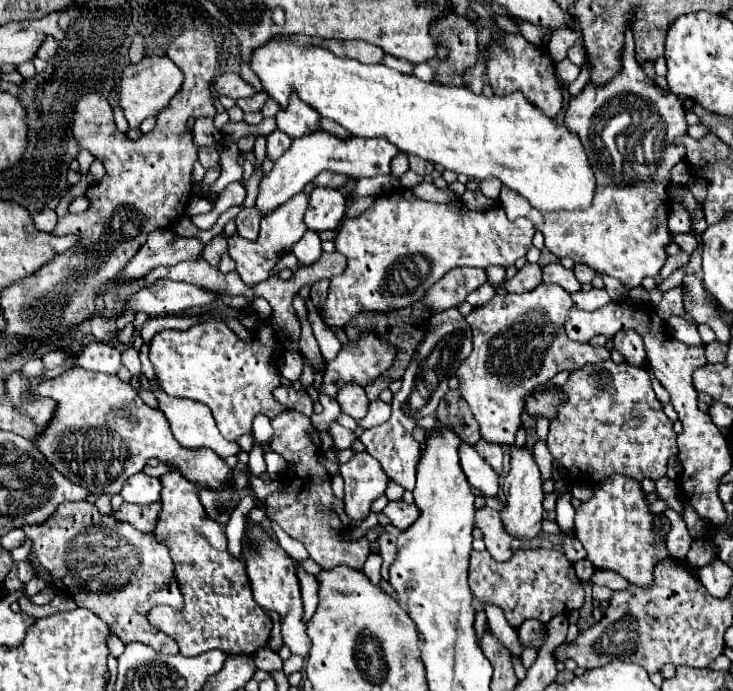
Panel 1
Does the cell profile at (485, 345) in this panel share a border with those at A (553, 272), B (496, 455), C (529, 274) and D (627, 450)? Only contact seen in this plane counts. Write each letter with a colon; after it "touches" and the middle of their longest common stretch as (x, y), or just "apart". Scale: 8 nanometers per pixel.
A: touches (558, 285)
B: touches (492, 443)
C: touches (525, 291)
D: touches (588, 364)

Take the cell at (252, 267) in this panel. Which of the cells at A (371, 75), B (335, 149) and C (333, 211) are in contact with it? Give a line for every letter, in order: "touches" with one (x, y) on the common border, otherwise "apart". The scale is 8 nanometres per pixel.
A: apart
B: touches (281, 203)
C: touches (304, 212)

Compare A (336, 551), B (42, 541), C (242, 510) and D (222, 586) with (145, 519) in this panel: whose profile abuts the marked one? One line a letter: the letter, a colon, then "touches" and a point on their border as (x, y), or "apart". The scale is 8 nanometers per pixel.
A: apart
B: touches (131, 525)
C: apart
D: touches (158, 516)

